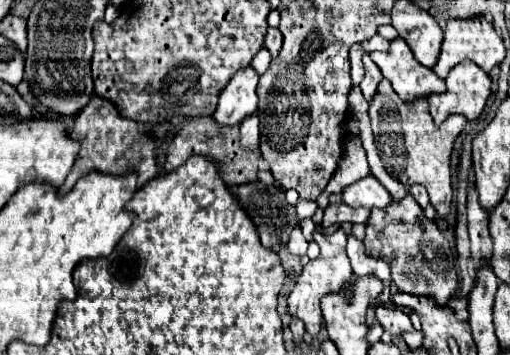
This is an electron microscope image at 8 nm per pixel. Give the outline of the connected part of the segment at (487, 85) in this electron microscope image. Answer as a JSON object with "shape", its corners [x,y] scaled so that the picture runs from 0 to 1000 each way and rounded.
{"shape":[[[904,172],[884,194],[873,223],[876,251],[837,273],[841,313],[861,352],[884,318],[904,318],[916,335],[935,335],[963,262],[963,217],[927,183],[927,172]]]}

